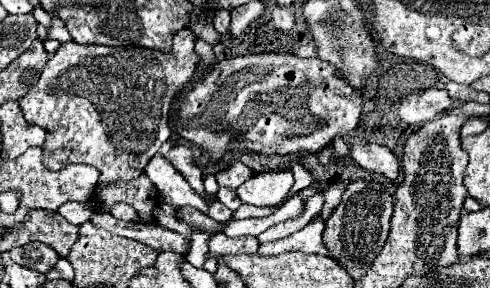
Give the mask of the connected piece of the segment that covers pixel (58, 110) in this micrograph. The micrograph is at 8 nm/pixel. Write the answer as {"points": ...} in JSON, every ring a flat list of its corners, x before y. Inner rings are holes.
{"points":[[183,28,173,38,173,52,169,56,161,52,149,50,129,50,123,46,81,46,77,42,61,44,59,50,45,64,41,78,31,88,27,96,21,98,21,110,31,124,41,124,51,130,49,140,45,140,45,166,63,168,71,162,91,164,101,170,99,182,115,182,115,180,133,180,141,174,145,164,163,142,171,136,171,120,173,120,173,104,187,86,191,86,197,54,195,54,197,36,191,28],[95,94,101,94,103,114,95,104]]}

